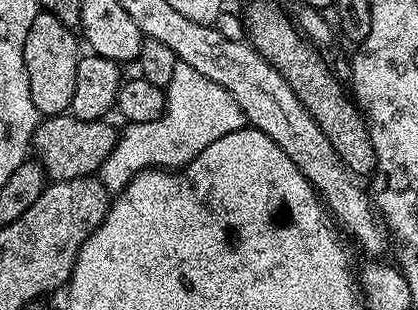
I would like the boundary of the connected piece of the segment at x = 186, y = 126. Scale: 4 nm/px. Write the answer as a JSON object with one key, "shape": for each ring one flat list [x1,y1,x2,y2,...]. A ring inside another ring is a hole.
{"shape":[[179,61,167,88,165,112,155,121,126,126,115,149,107,153,99,178,108,191,120,193,140,171,186,167,211,141,219,141,219,137,227,137,227,133,235,133,244,126,245,114,235,105,235,97,223,85,215,85,215,81]]}

